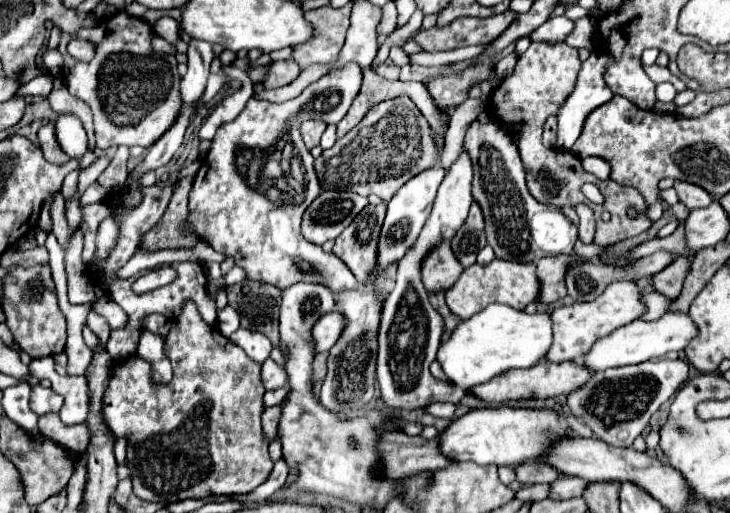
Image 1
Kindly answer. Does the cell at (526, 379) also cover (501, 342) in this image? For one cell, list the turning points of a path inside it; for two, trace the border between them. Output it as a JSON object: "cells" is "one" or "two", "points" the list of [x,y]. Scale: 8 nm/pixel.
{"cells":"two","points":[[470,391],[471,388],[486,384],[498,375],[506,374],[509,370],[532,368],[535,364],[544,361]]}

